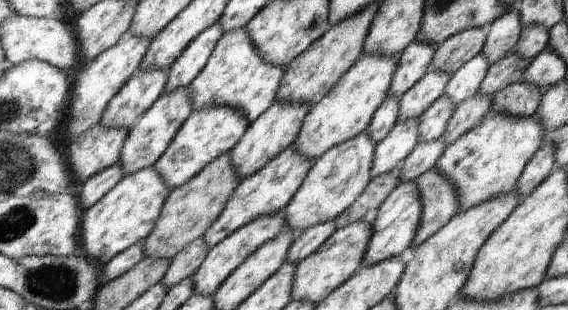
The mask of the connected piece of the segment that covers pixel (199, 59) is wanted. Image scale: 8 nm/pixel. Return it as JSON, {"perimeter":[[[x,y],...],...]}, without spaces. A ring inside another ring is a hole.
{"perimeter":[[[218,21],[205,29],[168,67],[164,93],[178,88],[188,88],[196,76],[204,69],[206,62],[211,58],[218,40],[224,33]]]}

